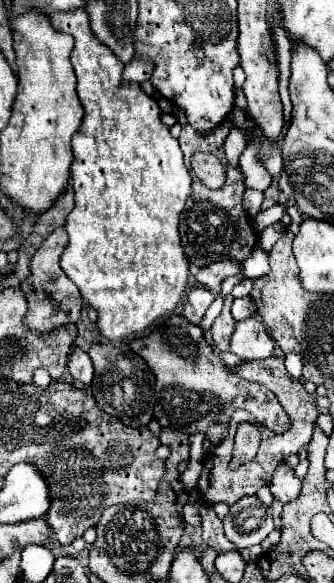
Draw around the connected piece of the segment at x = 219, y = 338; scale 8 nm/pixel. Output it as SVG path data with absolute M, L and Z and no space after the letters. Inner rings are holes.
M225 296L225 304L223 304L223 312L215 318L213 326L211 326L211 338L213 338L213 346L219 352L229 352L229 342L231 342L231 334L235 330L235 318L231 316L231 302L233 296Z

